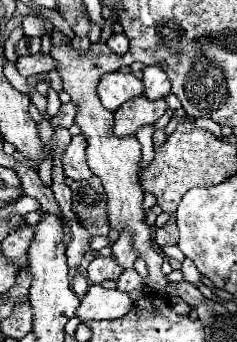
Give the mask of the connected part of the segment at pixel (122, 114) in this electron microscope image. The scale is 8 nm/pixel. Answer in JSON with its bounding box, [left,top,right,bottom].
[114,97,166,137]

